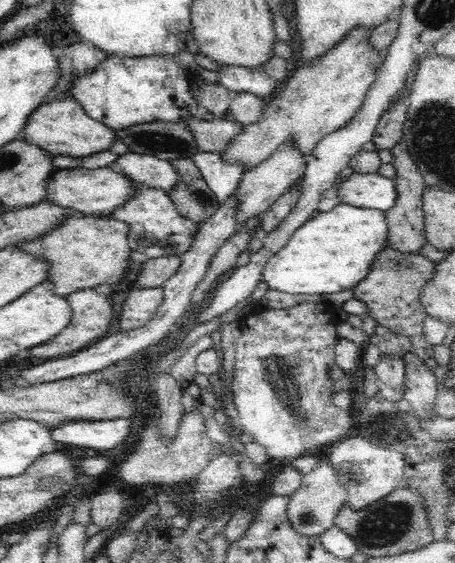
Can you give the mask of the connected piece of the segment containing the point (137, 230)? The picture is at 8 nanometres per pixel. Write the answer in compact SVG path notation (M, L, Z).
M137 184L135 193L110 214L129 226L127 239L132 251L144 252L150 258L183 255L190 247L200 226L182 216L166 191Z

